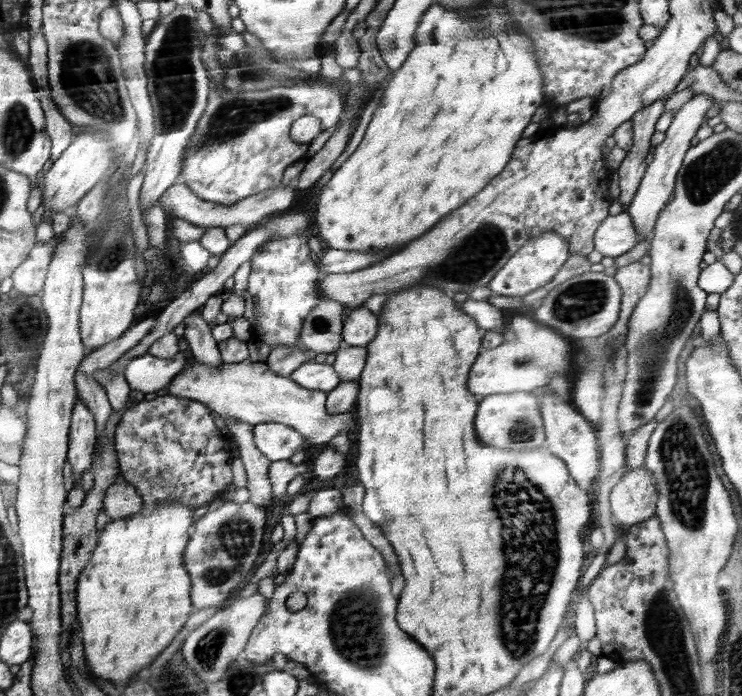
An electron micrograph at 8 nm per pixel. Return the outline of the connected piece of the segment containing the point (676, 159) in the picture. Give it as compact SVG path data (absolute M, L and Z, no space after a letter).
M696 93L690 101L686 102L679 111L673 115L672 122L666 130L666 138L662 143L655 146L652 162L647 165L644 176L639 184L638 190L630 202L628 214L632 217L635 224L639 240L643 241L657 224L657 218L661 210L669 204L670 197L673 196L673 190L676 188L677 174L684 167L686 153L692 146L690 140L695 136L696 131L703 122L708 119L709 108L715 104L714 96L708 94Z

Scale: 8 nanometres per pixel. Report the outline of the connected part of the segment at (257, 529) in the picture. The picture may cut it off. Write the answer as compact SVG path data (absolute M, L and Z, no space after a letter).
M225 503L216 510L209 510L194 523L194 538L190 538L185 549L185 564L194 578L194 610L213 607L224 602L230 592L246 578L252 570L256 556L264 542L266 512L256 508L256 503Z

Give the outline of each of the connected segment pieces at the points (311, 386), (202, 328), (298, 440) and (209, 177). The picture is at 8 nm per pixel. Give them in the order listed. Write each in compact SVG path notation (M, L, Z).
M318 362L305 363L292 372L290 378L308 390L322 390L327 393L334 390L342 381L331 365Z
M198 311L192 312L184 318L183 338L189 344L192 358L198 364L210 366L210 368L222 368L224 361L220 357L220 349L216 340L212 337L212 325L206 323Z
M277 422L254 425L254 442L256 448L266 455L268 460L288 460L302 446L303 436L292 426Z
M210 75L209 93L208 104L190 135L179 181L191 187L198 198L226 206L280 185L286 167L306 154L309 143L294 142L290 138L292 122L301 116L314 115L320 119L322 130L332 128L339 122L339 116L346 106L344 88L340 88L338 84L322 84L317 79L309 79L284 88L250 92L228 90L222 94Z

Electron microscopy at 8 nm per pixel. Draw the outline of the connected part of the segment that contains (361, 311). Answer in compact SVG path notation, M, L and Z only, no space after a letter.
M364 307L352 309L342 328L342 339L347 346L366 346L376 337L378 316Z

